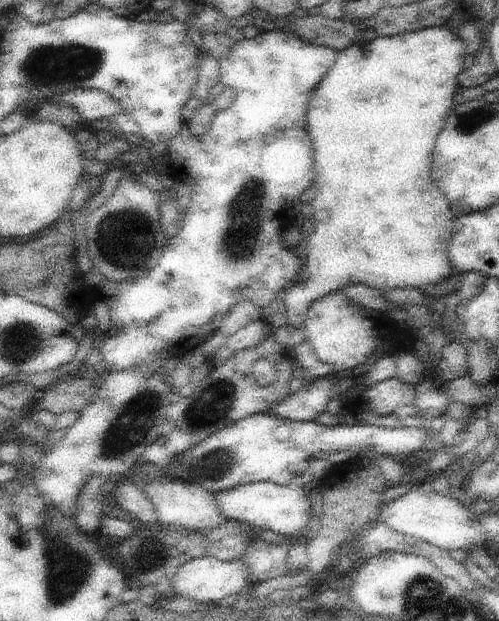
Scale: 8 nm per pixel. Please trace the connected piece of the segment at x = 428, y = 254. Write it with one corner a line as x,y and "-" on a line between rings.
446,25
425,28
418,32
394,38
376,35
369,41
366,47
366,55
356,44
350,45
340,52
334,66
311,94
308,113
306,113
306,119
308,119
306,127
308,127
308,133
310,133
310,139
314,143
314,151
316,151
314,161
316,161
315,179
318,193
310,203
315,215
312,219
314,233
306,240
307,263
305,266
308,268
308,278
306,281
298,282
295,287
286,291
285,295
288,326
303,327
309,308
314,301
347,287
349,284
363,284
380,292
401,287
426,290
431,289
443,280
455,277
455,271
452,268
448,254
455,219
448,199
433,179
432,161
436,141
442,129
444,129
446,119
448,119
448,115
450,115
454,106
452,97
456,95
458,75
462,72
466,58
468,58
467,46
464,41
459,37
459,33
452,33

